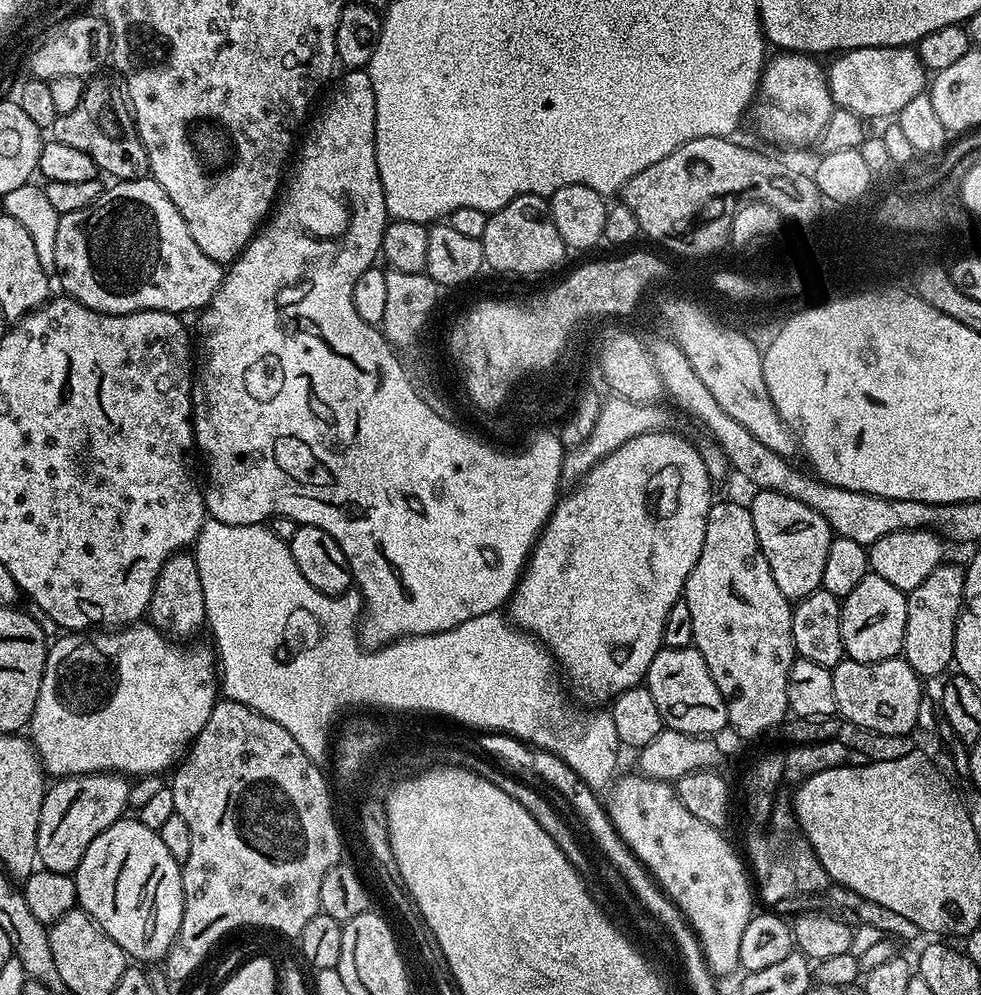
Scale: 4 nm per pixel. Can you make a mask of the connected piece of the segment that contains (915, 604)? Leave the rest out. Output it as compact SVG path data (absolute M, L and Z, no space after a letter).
M941 562L937 568L934 569L927 578L915 588L913 592L907 593L908 605L906 606L906 634L904 635L904 650L902 653L903 659L907 660L909 666L915 670L917 676L921 678L927 678L927 676L936 676L939 672L944 672L953 663L954 657L956 655L956 623L960 617L960 612L964 608L964 573L965 569L960 568L956 564L948 564L949 562Z

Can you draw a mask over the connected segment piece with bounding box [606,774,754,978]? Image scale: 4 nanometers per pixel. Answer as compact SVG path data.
M643 774L635 775L621 775L611 785L607 793L609 796L606 797L609 820L625 845L648 869L649 875L661 891L680 908L688 925L693 928L700 940L701 950L711 971L720 978L728 976L740 968L738 950L742 946L742 933L754 915L754 888L750 883L749 869L741 853L738 854L732 849L731 842L724 837L725 833L721 829L702 822L702 818L694 818L694 814L686 810L686 806L678 798L675 787L669 781L655 780Z

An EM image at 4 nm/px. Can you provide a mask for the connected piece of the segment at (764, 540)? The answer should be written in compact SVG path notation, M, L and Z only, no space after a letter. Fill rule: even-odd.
M763 490L755 494L757 496L750 501L754 534L758 534L760 549L770 566L770 574L774 574L778 590L782 590L789 602L805 600L822 586L822 570L826 570L826 554L830 550L833 530L822 514L786 494Z

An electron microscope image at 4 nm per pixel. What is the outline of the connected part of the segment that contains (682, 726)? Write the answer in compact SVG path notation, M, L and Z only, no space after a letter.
M695 646L661 647L654 662L650 662L646 686L654 698L654 706L658 706L658 714L662 718L664 728L672 728L676 732L691 736L712 738L717 735L715 732L729 727L728 704L718 690L714 678L710 678L706 658L702 658Z

